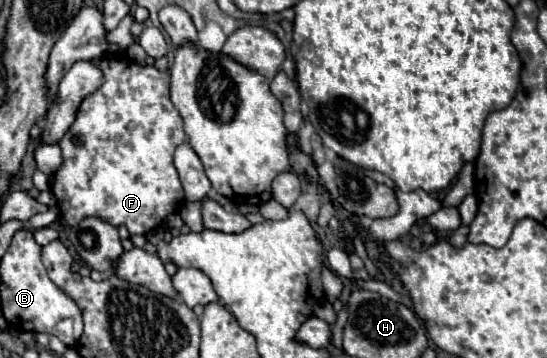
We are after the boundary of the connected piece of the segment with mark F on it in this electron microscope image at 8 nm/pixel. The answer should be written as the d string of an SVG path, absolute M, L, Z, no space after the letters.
M124 52L108 58L94 58L94 64L102 70L104 82L94 94L82 100L74 124L60 142L62 166L54 174L52 192L58 200L62 218L70 226L76 226L84 216L96 216L112 226L124 224L132 236L148 234L160 226L168 214L184 206L184 188L172 164L172 156L176 146L186 140L186 134L182 130L182 116L168 98L170 74L160 72L156 66L142 66Z

